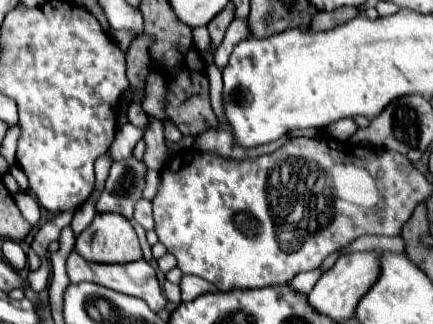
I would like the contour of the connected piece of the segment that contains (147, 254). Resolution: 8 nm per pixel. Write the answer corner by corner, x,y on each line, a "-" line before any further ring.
130,220
130,222
132,222
132,226
134,226
134,230
136,230
136,234
138,234
140,246
143,252
143,258
146,261
153,259
152,248
147,241
146,231
144,230
144,228
142,228
142,226
140,226
140,224
138,224
138,222
136,222
136,220

